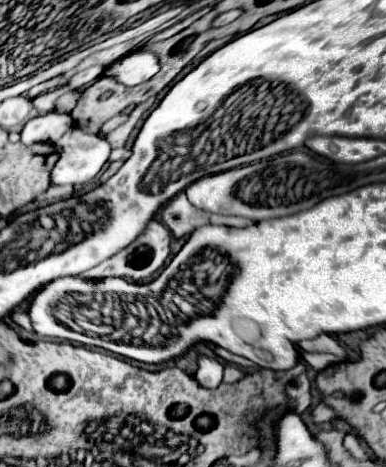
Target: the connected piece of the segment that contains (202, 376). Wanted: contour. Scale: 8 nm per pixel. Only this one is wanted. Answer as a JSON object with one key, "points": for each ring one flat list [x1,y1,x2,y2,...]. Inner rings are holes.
{"points":[[201,353,197,357,197,371,195,371,194,377,197,379,197,383,203,387,209,387,209,389,217,387,223,377,223,365]]}

